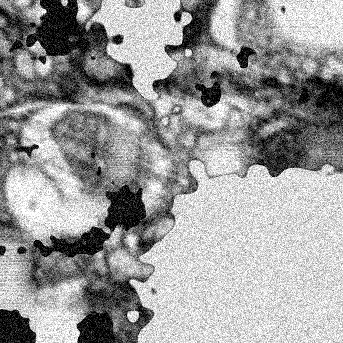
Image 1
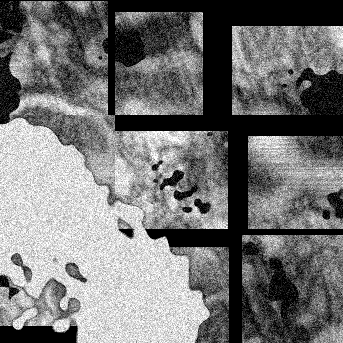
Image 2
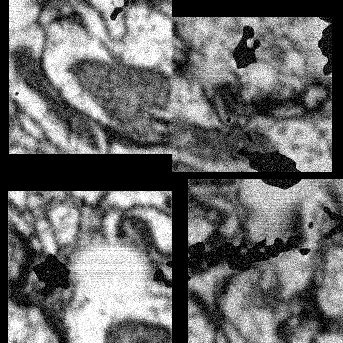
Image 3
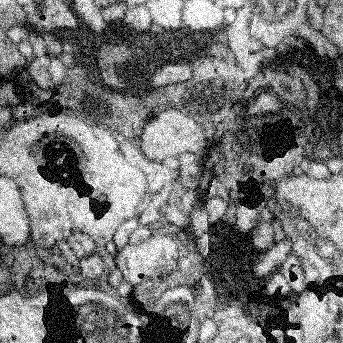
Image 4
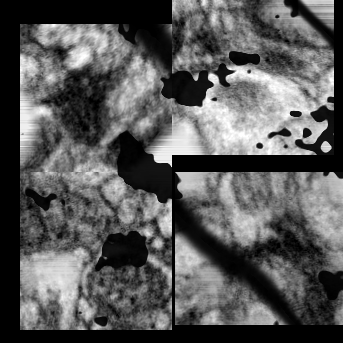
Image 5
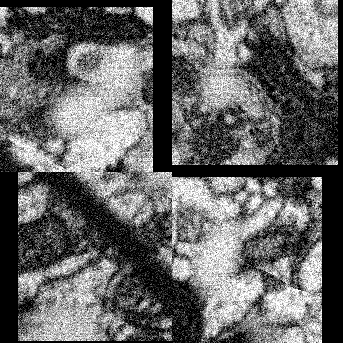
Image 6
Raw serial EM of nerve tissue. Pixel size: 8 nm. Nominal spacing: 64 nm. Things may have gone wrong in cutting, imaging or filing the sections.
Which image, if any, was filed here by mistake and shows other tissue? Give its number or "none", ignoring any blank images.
3

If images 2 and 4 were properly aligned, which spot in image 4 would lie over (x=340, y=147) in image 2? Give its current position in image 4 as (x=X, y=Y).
(x=339, y=113)

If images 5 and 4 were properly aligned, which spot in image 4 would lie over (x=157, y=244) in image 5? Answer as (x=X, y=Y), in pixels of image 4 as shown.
(x=122, y=290)

